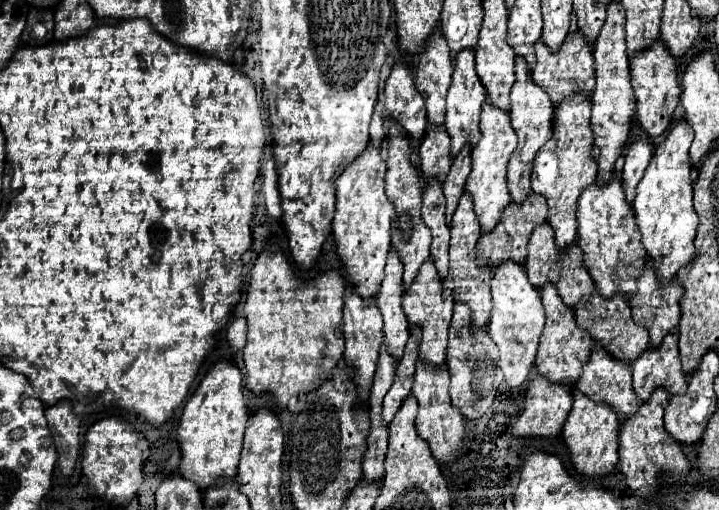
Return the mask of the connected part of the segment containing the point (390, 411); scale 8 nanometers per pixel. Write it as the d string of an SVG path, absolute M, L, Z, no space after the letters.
M414 329L410 333L410 339L406 343L406 351L402 361L396 365L396 377L390 387L390 391L384 397L384 409L382 409L382 423L386 427L394 419L396 411L404 403L404 399L410 395L412 383L414 383L414 371L416 371L416 361L418 361L418 347L420 347L420 329Z

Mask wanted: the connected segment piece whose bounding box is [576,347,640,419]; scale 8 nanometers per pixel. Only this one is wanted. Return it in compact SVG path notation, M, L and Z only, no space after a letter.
M602 347L592 349L592 355L590 355L588 363L584 363L584 373L582 373L576 389L580 393L588 395L590 399L594 399L596 403L606 403L618 415L622 413L622 419L630 419L640 407L640 401L638 401L638 397L634 395L634 389L632 389L630 367L626 363L618 361L618 359L612 359L612 355L606 355L602 351Z

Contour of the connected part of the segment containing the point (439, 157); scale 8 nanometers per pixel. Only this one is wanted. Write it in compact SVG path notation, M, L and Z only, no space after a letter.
M428 125L426 127L426 135L418 147L418 155L420 155L420 169L426 177L426 181L436 179L438 183L446 181L446 175L450 171L450 157L448 157L448 149L450 149L450 137L446 135L444 127L434 127Z

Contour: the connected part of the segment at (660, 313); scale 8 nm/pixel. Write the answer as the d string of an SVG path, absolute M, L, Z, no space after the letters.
M648 261L644 265L642 277L638 279L638 293L634 295L634 299L630 299L630 309L632 309L632 319L634 323L638 323L640 327L646 327L650 333L650 347L658 347L662 343L662 339L668 333L674 333L680 321L680 297L682 297L682 287L678 285L678 281L672 281L668 285L660 285L652 263Z

